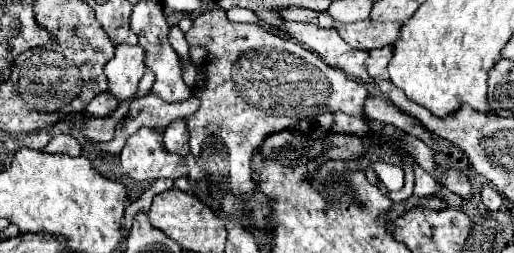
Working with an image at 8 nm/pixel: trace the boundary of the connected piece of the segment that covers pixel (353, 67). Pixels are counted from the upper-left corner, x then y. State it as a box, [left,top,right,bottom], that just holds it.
[286,22,374,86]

